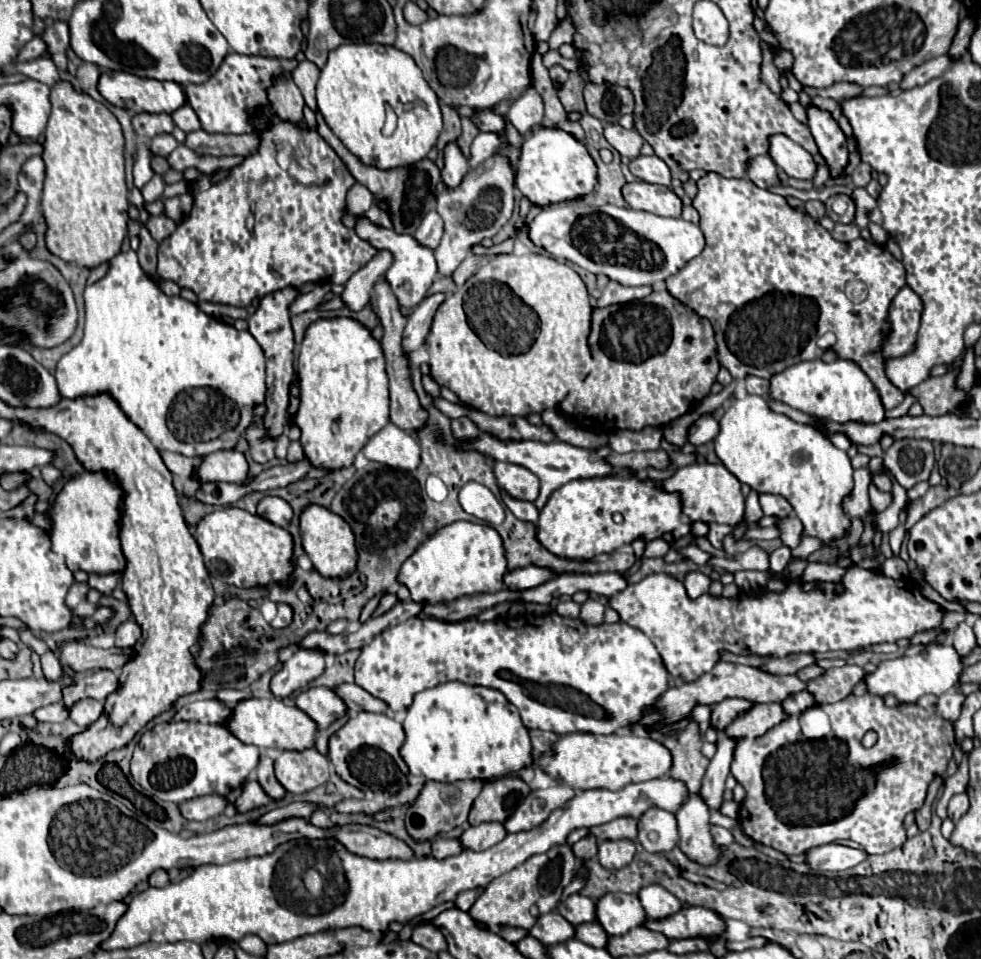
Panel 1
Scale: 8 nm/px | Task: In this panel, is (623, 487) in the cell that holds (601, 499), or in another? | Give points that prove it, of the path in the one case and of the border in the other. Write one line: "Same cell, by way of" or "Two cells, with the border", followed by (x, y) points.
Same cell, by way of (620, 506)

